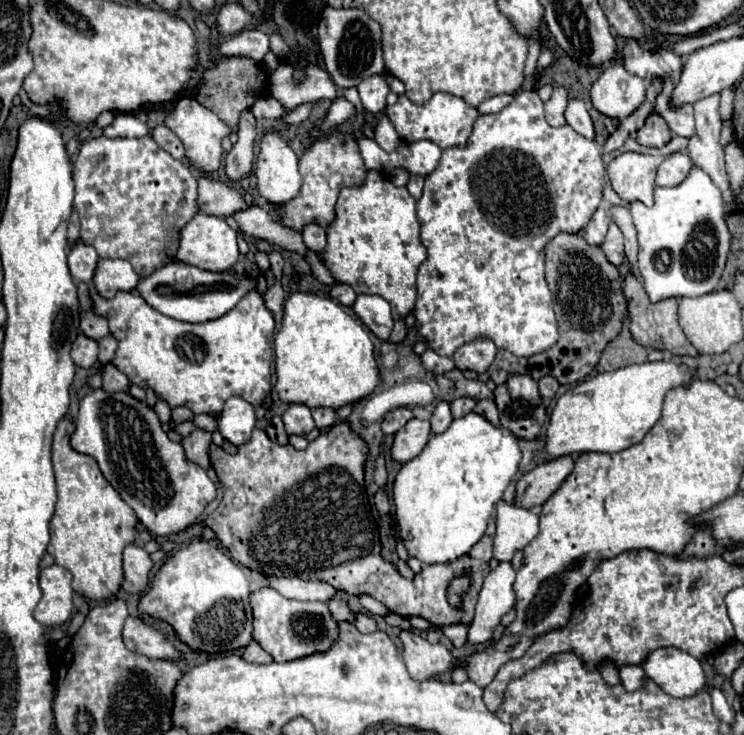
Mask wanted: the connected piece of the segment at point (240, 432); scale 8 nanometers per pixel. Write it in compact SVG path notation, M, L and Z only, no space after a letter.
M238 396L230 398L222 414L218 414L220 434L236 446L246 444L250 440L254 426L256 426L256 408L244 398Z

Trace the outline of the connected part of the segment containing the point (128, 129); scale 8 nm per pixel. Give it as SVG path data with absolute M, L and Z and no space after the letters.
M116 114L114 122L104 128L104 136L108 138L140 138L148 134L148 126L140 122L134 114Z

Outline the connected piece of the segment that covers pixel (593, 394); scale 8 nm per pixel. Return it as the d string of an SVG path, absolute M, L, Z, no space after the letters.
M662 360L662 362L632 364L626 368L618 368L616 372L602 372L590 380L576 384L572 390L568 390L564 396L558 398L550 414L550 424L546 430L546 460L584 452L620 452L624 448L630 448L632 444L638 444L646 436L646 432L658 422L666 392L670 388L690 384L692 374L694 370L690 370L688 366Z

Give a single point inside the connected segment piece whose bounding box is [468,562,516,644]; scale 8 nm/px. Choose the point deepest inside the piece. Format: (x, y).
(496, 597)

